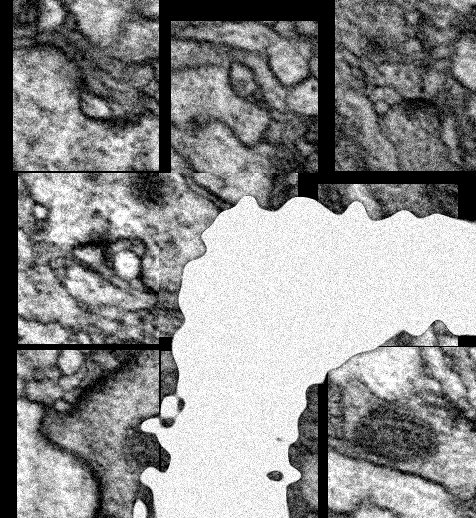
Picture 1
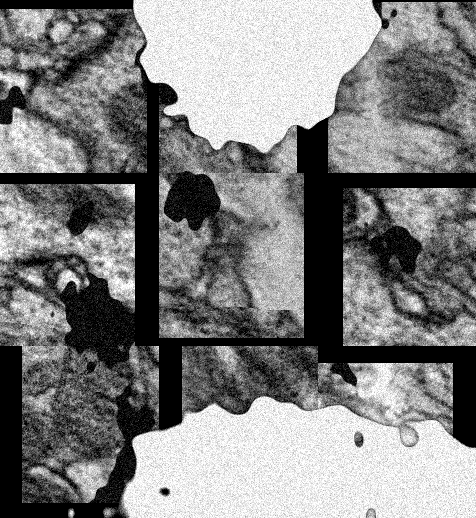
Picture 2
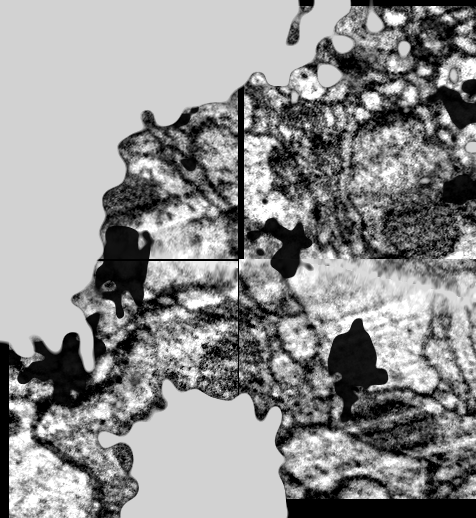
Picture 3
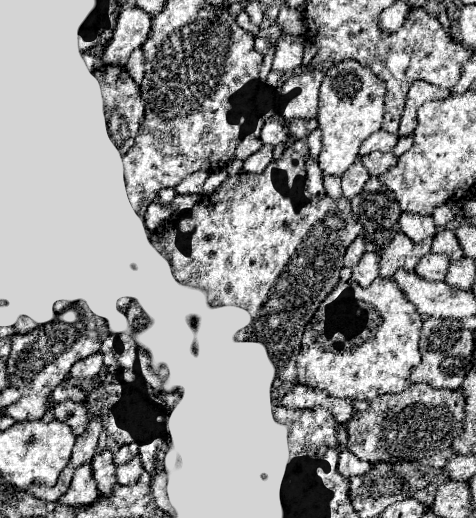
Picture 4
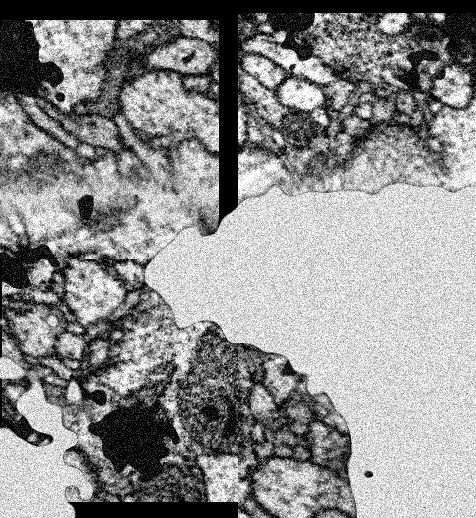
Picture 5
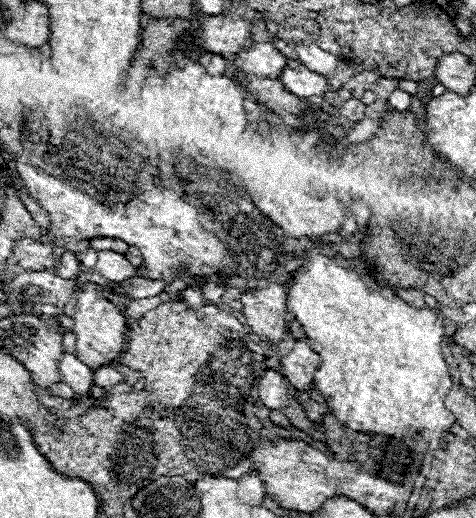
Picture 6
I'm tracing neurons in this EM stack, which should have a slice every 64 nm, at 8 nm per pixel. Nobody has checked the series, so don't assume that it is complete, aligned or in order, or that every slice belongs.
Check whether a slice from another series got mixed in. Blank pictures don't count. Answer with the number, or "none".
4

